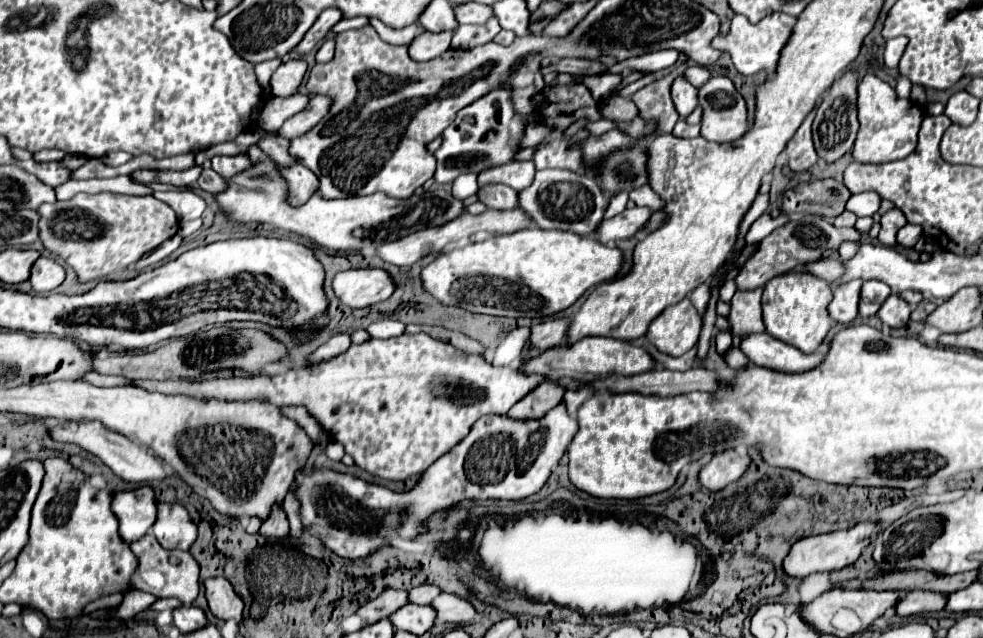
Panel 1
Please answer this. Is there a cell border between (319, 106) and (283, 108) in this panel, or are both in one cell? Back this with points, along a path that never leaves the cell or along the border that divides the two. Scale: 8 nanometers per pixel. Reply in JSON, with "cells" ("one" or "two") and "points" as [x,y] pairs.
{"cells":"two","points":[[275,133],[287,119],[300,113],[307,107],[310,103],[310,95]]}

